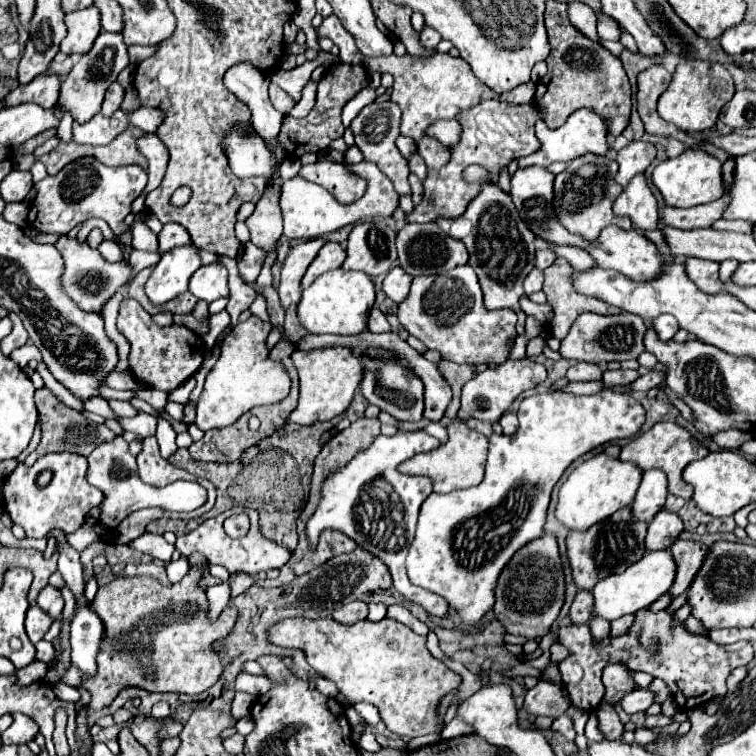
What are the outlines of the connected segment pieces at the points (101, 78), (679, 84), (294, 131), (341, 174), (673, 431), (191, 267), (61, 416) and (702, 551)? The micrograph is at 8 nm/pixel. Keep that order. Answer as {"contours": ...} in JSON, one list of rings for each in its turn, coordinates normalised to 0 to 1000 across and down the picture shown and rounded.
{"contours":[[[[134,41],[128,54],[123,57],[120,67],[107,75],[107,81],[86,99],[81,126],[78,126],[78,144],[83,149],[94,149],[99,163],[112,163],[120,155],[126,155],[134,147],[136,126],[144,115],[144,110],[155,107],[155,99],[171,86],[168,60],[163,57],[160,44],[142,44]]],[[[901,78],[890,107],[885,110],[882,120],[872,128],[869,147],[880,160],[896,165],[903,173],[933,173],[946,165],[954,144],[967,134],[970,123],[970,102],[959,86],[925,78]]],[[[451,83],[451,86],[438,89],[419,112],[419,136],[411,144],[411,149],[403,157],[388,157],[385,152],[380,152],[374,157],[369,187],[380,197],[380,202],[385,208],[398,208],[406,200],[422,202],[422,200],[430,200],[440,184],[454,181],[456,168],[451,163],[451,144],[480,115],[485,115],[485,91],[483,91],[480,83],[472,83],[472,86]]],[[[433,210],[411,218],[401,218],[396,231],[401,237],[409,237],[411,242],[419,242],[435,250],[443,258],[443,263],[451,269],[472,266],[485,250],[485,242],[480,237],[472,237],[451,216],[440,216]]],[[[869,560],[856,573],[845,575],[837,583],[832,583],[824,591],[824,597],[821,597],[821,607],[824,610],[837,610],[851,623],[856,623],[856,620],[874,620],[874,623],[880,623],[882,634],[885,634],[885,652],[890,652],[896,657],[903,657],[903,660],[911,660],[917,655],[917,644],[903,636],[901,626],[903,626],[903,620],[914,610],[930,607],[933,602],[938,602],[938,594],[930,586],[925,586],[906,565],[901,565],[896,560]]],[[[255,324],[231,327],[216,335],[202,356],[202,364],[192,377],[194,393],[205,403],[216,403],[224,396],[231,396],[234,390],[247,385],[250,369],[263,353],[266,353],[263,329]]],[[[62,512],[46,517],[46,536],[49,536],[49,544],[54,549],[57,581],[49,589],[49,594],[36,602],[33,615],[44,615],[52,604],[57,604],[62,599],[70,599],[70,597],[91,597],[91,599],[102,599],[102,602],[112,602],[115,604],[128,589],[152,581],[152,573],[147,567],[142,567],[139,562],[126,562],[126,560],[115,557],[104,544],[83,536]]],[[[896,713],[888,724],[888,731],[896,745],[896,763],[893,763],[893,771],[885,779],[885,784],[890,790],[896,790],[901,784],[909,784],[911,771],[917,771],[922,755],[927,753],[927,745],[933,742],[933,734],[938,734],[938,724],[930,718],[922,718],[922,716]]]]}

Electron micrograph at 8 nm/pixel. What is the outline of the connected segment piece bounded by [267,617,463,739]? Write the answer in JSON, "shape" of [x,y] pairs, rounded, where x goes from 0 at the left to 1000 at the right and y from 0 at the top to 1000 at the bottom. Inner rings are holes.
{"shape":[[[438,816],[374,819],[356,829],[353,848],[377,858],[398,858],[406,877],[446,906],[459,935],[472,927],[493,930],[509,962],[538,978],[586,967],[586,951],[578,948],[578,935],[612,901],[610,893],[591,885],[567,864],[562,843],[515,816],[499,824],[480,819],[467,827],[451,827]]]}

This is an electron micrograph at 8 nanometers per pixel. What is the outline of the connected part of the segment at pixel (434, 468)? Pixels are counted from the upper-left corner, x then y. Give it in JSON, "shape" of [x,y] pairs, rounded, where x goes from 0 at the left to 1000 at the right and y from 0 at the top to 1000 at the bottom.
{"shape":[[[597,560],[591,565],[594,583],[575,597],[549,602],[528,615],[530,626],[541,628],[562,628],[573,634],[573,649],[594,652],[602,647],[620,647],[636,639],[642,626],[642,604],[644,604],[644,578],[620,567],[615,560]]]}

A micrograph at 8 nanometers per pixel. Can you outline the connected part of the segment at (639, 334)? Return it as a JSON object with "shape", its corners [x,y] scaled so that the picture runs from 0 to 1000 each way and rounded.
{"shape":[[[769,414],[755,430],[753,443],[742,451],[739,467],[745,475],[779,478],[792,485],[800,485],[806,478],[843,475],[845,467],[853,464],[851,443],[853,443],[853,427],[848,419],[837,414],[821,414],[811,419],[798,419],[790,414]]]}

